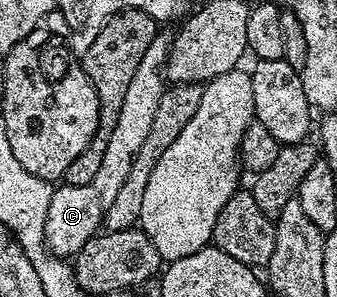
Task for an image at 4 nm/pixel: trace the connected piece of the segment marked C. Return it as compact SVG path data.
M156 31L153 42L149 42L149 50L145 50L145 58L141 58L141 66L137 66L137 74L133 74L129 82L129 90L125 92L125 102L121 104L121 114L117 118L117 126L113 126L113 134L109 134L109 146L105 146L105 158L101 158L101 166L97 174L85 186L73 186L64 183L63 188L56 187L51 194L49 210L45 214L44 245L50 255L56 258L74 258L103 228L103 219L117 199L121 186L125 186L125 178L129 178L129 170L133 170L133 162L145 143L150 128L153 126L153 114L157 114L157 106L165 91L165 65L171 56L172 33Z

